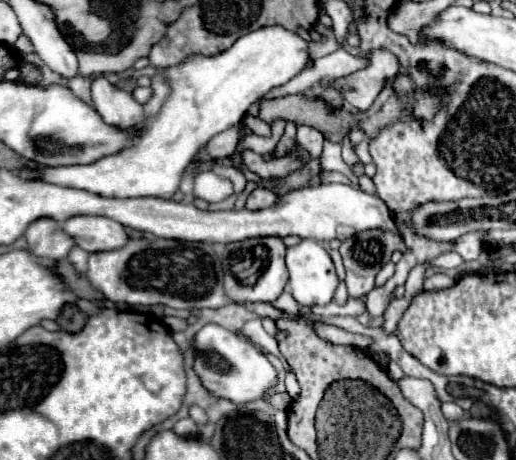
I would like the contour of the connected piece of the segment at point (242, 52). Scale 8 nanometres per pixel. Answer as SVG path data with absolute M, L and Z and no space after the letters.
M281 25L251 31L235 45L215 57L191 55L187 61L167 67L161 75L171 85L171 95L159 115L149 121L147 131L131 147L117 155L103 157L91 165L19 169L23 179L47 181L61 187L83 189L101 197L159 197L171 199L179 189L181 177L193 155L209 139L233 125L239 125L249 105L269 89L287 83L309 63L309 43L295 31Z

